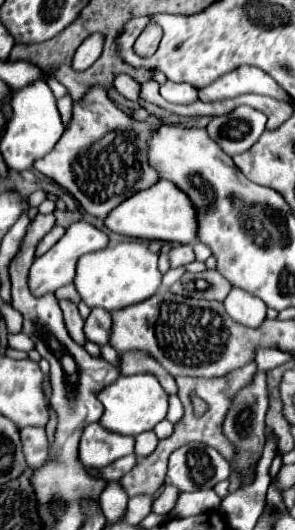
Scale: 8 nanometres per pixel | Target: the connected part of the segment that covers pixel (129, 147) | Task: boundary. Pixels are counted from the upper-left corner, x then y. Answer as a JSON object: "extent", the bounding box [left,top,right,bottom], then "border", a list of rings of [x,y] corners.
{"extent":[34,86,158,220],"border":[[[92,86],[86,98],[74,102],[72,120],[54,150],[36,160],[34,168],[66,188],[88,214],[104,220],[120,202],[158,180],[156,172],[146,164],[146,138],[158,124],[156,116],[144,122],[130,120],[128,114],[112,104],[108,90]]]}

